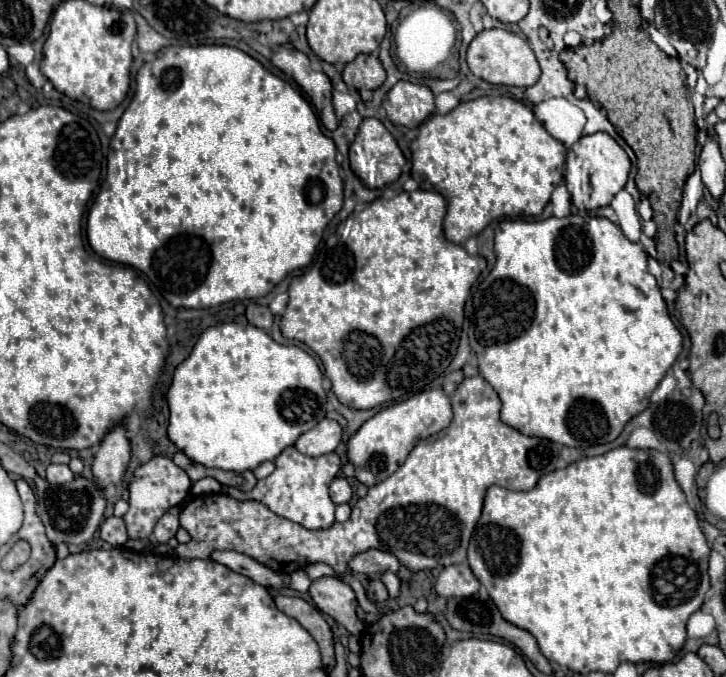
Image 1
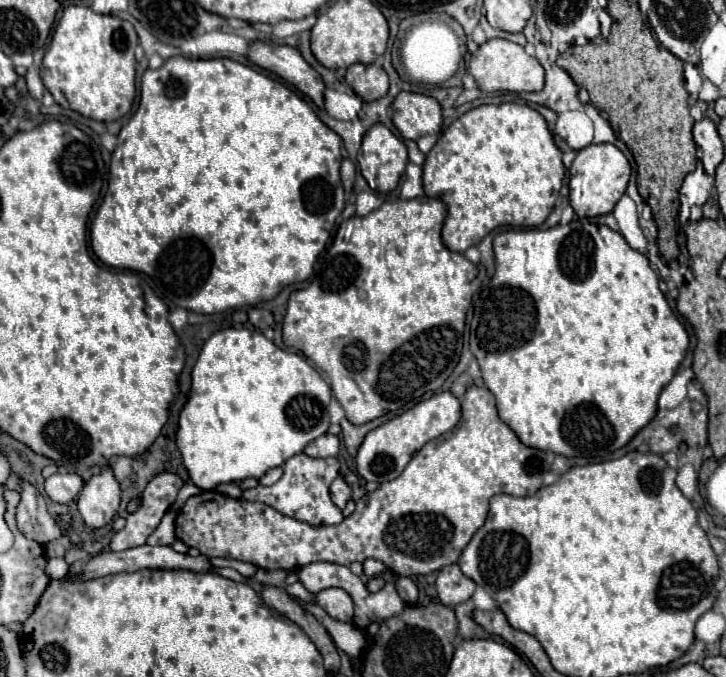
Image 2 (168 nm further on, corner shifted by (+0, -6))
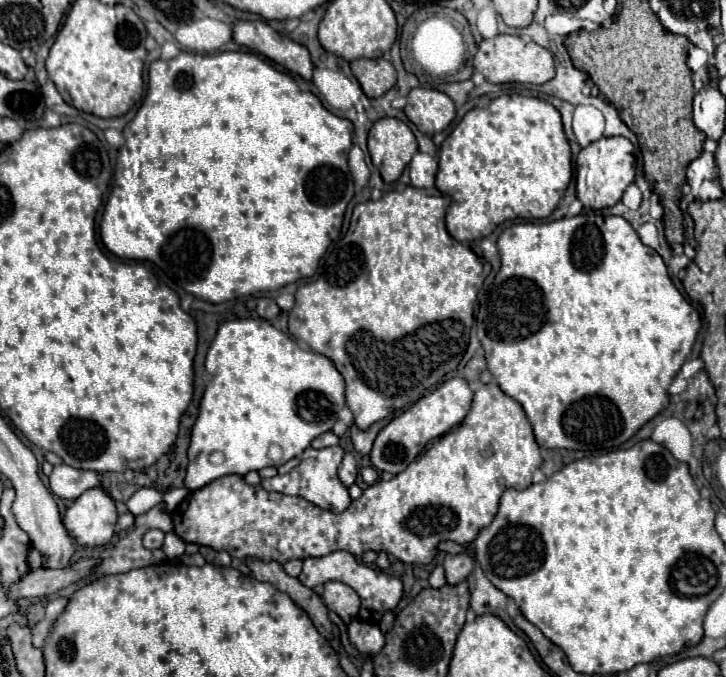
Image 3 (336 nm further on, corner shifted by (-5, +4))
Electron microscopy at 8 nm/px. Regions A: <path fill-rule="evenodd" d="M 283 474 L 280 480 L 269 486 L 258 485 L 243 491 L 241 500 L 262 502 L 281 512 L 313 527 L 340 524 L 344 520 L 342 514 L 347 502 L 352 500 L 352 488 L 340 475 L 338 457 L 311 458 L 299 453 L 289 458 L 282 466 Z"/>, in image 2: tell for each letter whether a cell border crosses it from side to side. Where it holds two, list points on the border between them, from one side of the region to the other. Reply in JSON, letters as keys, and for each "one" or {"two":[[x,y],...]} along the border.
{"A":{"two":[[340,475],[330,484],[329,496],[331,501],[341,511]]}}

